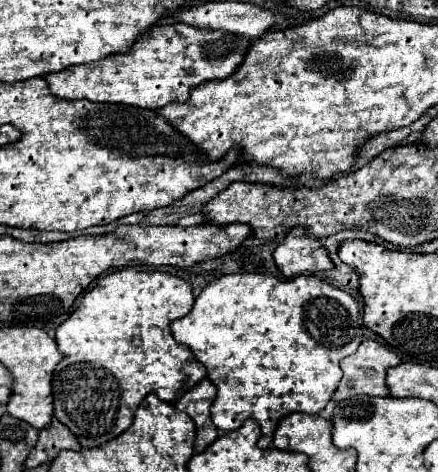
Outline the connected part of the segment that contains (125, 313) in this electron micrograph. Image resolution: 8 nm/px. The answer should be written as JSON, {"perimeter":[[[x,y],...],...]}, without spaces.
{"perimeter":[[[123,269],[123,271],[115,271],[115,273],[109,273],[105,277],[101,277],[95,287],[91,291],[87,291],[79,303],[79,307],[71,313],[71,317],[67,321],[63,321],[57,331],[55,331],[55,341],[57,341],[57,347],[59,351],[65,355],[59,365],[55,367],[55,373],[53,373],[53,415],[65,425],[69,427],[69,431],[81,441],[83,447],[99,447],[111,439],[115,439],[117,435],[121,435],[125,429],[129,429],[131,421],[133,421],[133,413],[135,409],[139,407],[139,403],[145,399],[147,393],[155,393],[157,397],[161,397],[161,401],[177,401],[185,391],[189,391],[193,385],[197,385],[203,377],[205,377],[205,367],[195,359],[195,355],[191,353],[189,347],[185,345],[179,345],[173,335],[171,335],[171,329],[169,329],[169,323],[177,317],[183,317],[185,313],[189,313],[191,305],[193,305],[195,297],[193,297],[193,291],[191,291],[191,283],[183,281],[181,277],[175,277],[171,273],[161,273],[161,271],[135,271],[135,269]]]}

